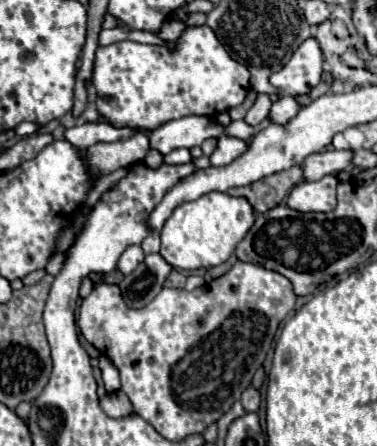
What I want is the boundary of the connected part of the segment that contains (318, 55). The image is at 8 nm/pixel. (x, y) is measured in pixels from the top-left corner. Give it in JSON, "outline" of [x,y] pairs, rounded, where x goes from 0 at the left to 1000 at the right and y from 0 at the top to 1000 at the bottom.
{"outline":[[[817,85],[775,121],[769,139],[732,166],[716,170],[716,184],[775,215],[822,206],[854,170],[854,117],[833,85]]]}

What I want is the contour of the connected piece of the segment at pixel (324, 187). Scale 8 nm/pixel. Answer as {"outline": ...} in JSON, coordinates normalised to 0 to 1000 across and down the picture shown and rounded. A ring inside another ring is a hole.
{"outline":[[[859,395],[838,408],[790,413],[759,457],[790,475],[881,475],[891,466],[891,395]]]}

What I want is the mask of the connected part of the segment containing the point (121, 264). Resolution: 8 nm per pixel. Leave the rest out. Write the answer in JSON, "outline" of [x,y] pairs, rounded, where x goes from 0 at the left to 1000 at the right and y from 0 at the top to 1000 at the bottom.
{"outline":[[[340,552],[340,561],[329,561],[329,570],[313,583],[313,605],[324,614],[345,614],[350,605],[361,605],[361,596],[382,583],[382,565],[371,552]]]}

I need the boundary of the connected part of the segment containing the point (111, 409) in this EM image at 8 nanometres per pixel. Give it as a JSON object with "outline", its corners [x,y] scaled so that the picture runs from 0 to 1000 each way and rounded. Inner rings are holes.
{"outline":[[[324,874],[281,883],[265,897],[265,906],[271,906],[271,919],[297,937],[324,937],[324,933],[340,933],[350,924],[350,906],[345,906],[340,888]]]}

